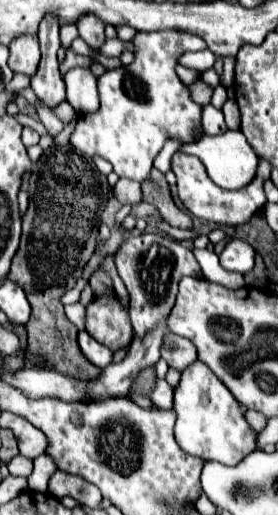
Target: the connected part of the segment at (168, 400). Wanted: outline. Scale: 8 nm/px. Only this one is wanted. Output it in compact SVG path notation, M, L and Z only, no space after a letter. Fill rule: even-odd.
M159 376L155 382L157 384L153 386L153 390L149 394L153 406L157 406L157 408L173 408L173 388L167 384L167 380L163 376Z

